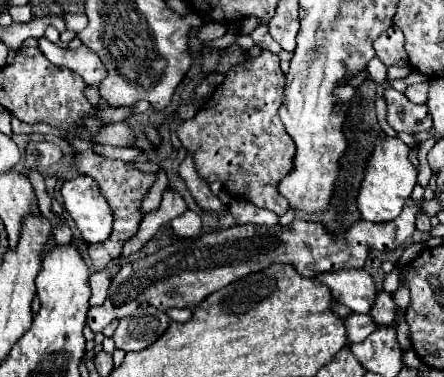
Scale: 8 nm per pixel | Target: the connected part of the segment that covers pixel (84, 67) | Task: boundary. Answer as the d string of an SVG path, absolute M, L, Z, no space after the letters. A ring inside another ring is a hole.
M42 37L38 49L46 55L46 59L50 63L54 63L54 65L59 67L72 69L78 75L82 75L82 79L86 79L88 85L98 87L100 79L106 77L106 69L102 67L102 61L86 45L82 45L80 49L72 50L68 47L54 45L46 37Z

